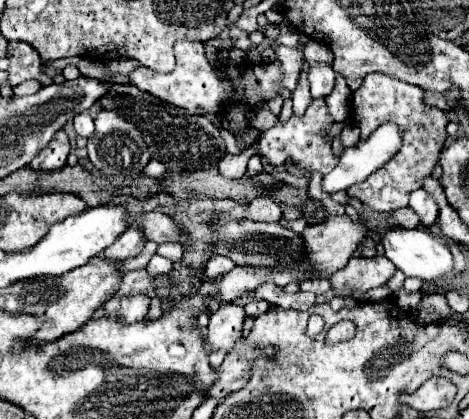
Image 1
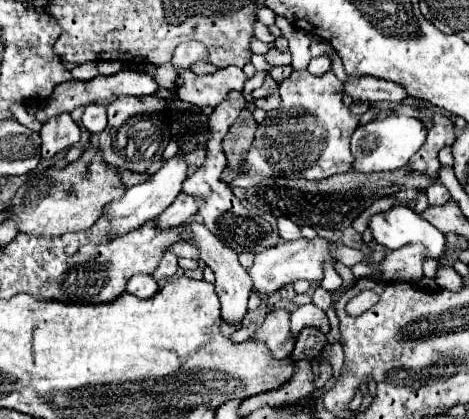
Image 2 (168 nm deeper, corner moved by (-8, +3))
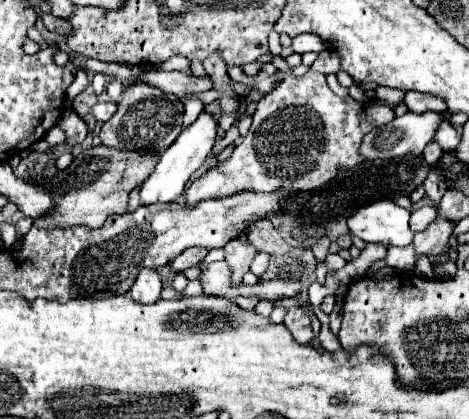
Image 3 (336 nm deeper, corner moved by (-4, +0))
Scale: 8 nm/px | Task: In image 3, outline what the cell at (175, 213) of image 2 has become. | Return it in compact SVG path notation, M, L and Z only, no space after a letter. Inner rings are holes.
M308 70L304 76L286 76L278 88L266 94L258 102L258 110L254 112L254 122L250 126L248 136L234 148L232 156L220 162L212 172L202 174L196 178L184 194L184 206L194 206L202 200L216 200L222 196L232 196L236 192L276 192L276 190L316 190L322 188L326 182L336 178L338 170L354 168L362 162L358 156L358 146L364 134L372 128L386 124L394 118L394 110L386 104L372 102L368 106L358 104L354 98L340 98L336 96L328 84L326 76L320 72Z

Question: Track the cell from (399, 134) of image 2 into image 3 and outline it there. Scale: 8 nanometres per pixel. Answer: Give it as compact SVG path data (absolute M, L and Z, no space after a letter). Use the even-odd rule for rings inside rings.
M406 112L404 116L396 116L392 122L384 124L384 126L376 126L374 130L370 130L360 144L360 156L364 160L392 160L392 158L402 158L406 154L422 154L422 150L426 148L426 144L432 140L438 124L440 124L440 114L436 112L424 112L424 114L414 114L414 112Z

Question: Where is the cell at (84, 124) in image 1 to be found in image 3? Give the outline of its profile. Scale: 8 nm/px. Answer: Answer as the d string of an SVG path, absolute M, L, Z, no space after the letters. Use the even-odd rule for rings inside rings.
M98 102L92 106L92 116L96 122L108 122L114 112L116 112L114 102Z

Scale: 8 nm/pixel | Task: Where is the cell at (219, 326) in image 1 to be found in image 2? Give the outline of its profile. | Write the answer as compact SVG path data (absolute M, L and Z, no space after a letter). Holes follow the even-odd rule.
M198 221L186 223L184 229L186 229L188 235L192 235L192 237L188 239L188 243L200 247L200 251L202 251L202 257L200 257L200 259L202 259L202 261L214 271L214 275L216 275L214 287L216 287L216 293L218 293L220 303L222 303L222 319L224 319L226 323L240 325L242 319L244 319L244 315L246 315L246 311L248 311L248 309L246 309L246 301L248 301L248 293L250 293L250 287L252 287L252 279L248 277L248 271L240 265L238 253L236 253L232 247L224 245L218 237L214 237L214 235L212 235L202 223L198 223Z

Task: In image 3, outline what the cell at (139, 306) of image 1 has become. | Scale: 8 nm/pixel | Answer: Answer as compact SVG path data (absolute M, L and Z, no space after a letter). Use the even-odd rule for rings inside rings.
M144 268L138 274L134 286L130 288L130 296L140 304L154 304L160 298L160 290L162 290L160 274Z

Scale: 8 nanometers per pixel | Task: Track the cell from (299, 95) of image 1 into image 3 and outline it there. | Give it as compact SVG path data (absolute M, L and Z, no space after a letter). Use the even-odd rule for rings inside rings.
M324 50L324 52L318 54L316 62L312 64L312 70L314 70L314 72L322 72L322 74L336 74L336 72L340 70L338 64L340 64L340 60L338 60L336 52Z

